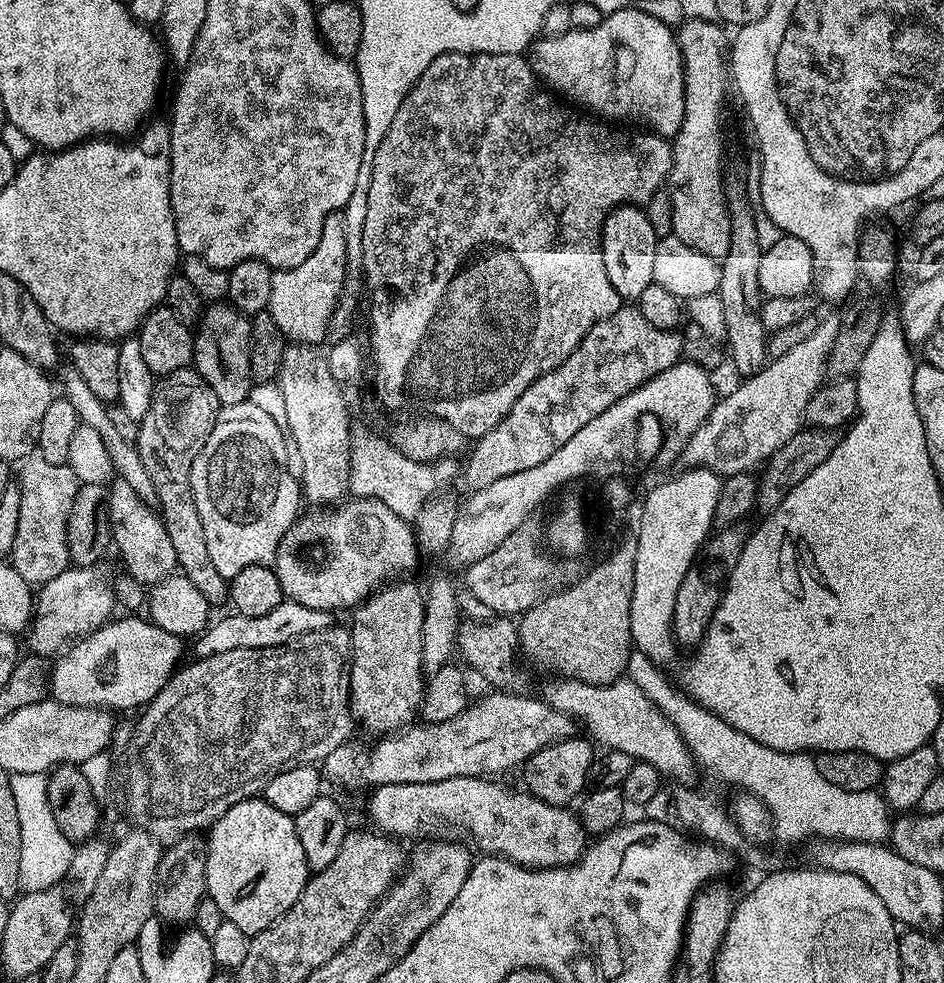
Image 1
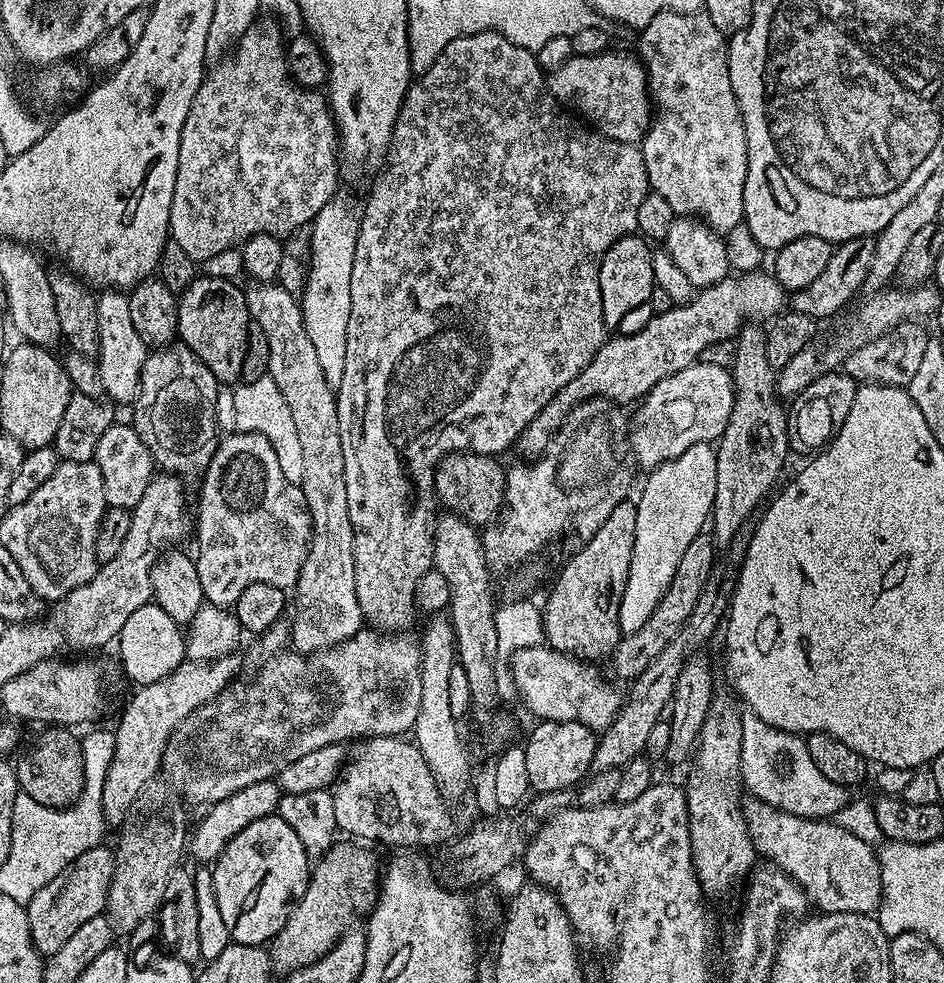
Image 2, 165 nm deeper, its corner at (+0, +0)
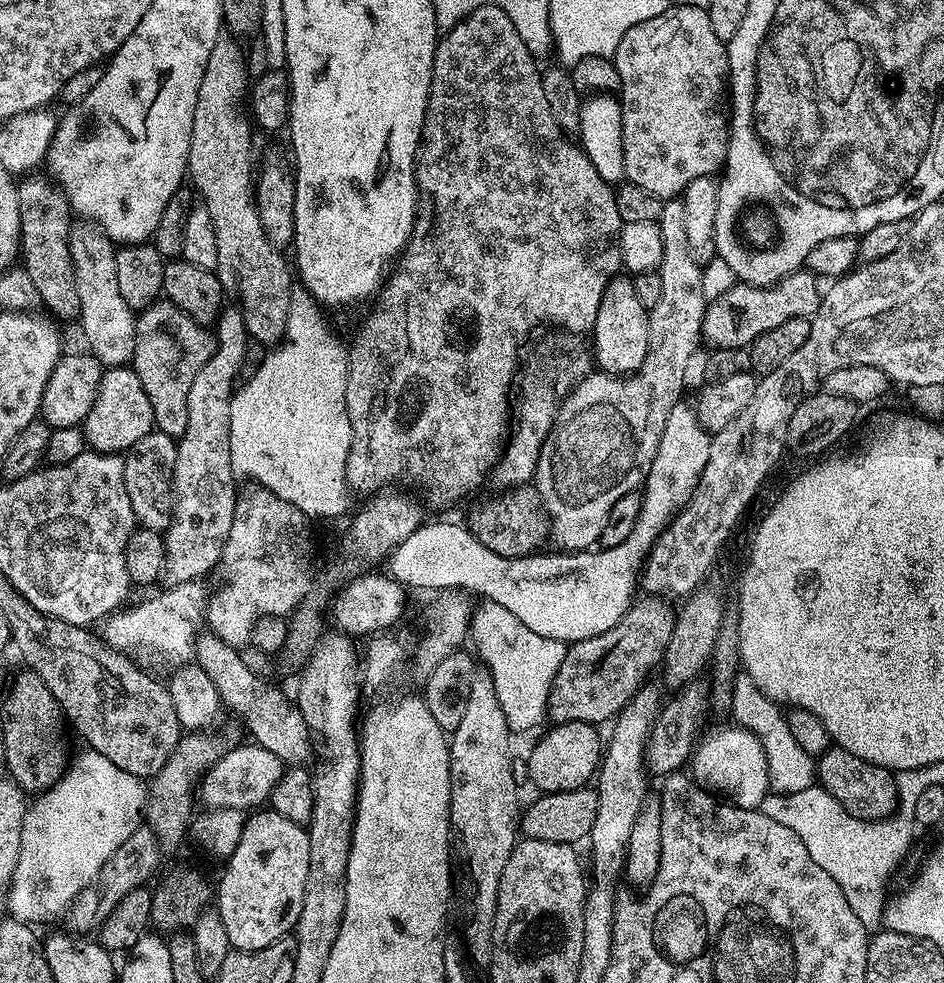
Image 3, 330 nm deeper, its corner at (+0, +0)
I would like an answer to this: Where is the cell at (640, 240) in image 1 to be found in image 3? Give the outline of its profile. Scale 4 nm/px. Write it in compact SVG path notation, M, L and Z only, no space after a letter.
M620 279L609 280L598 306L598 318L590 333L595 367L610 376L630 376L637 372L648 349L648 309L642 306L642 302L638 302L638 294L631 279Z

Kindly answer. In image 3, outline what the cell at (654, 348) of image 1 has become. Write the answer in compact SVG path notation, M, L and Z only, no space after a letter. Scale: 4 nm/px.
M807 270L791 272L785 280L779 280L768 288L756 288L752 284L736 283L726 294L711 301L704 311L705 341L712 348L748 348L766 330L774 330L790 318L811 318L818 310L822 295L821 281Z

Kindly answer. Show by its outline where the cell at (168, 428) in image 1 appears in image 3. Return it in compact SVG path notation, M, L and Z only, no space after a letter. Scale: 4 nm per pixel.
M161 298L139 309L130 367L138 374L146 398L150 398L155 427L167 436L179 438L186 434L186 398L190 398L190 385L198 370L210 362L210 354L214 354L215 349L215 335L205 325L194 322L186 310L178 310L174 302Z

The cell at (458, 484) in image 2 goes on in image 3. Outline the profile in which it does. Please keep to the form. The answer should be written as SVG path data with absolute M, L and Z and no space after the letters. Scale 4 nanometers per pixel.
M531 483L505 491L497 500L482 505L477 512L469 514L466 524L482 546L494 550L494 554L502 554L508 560L539 553L543 549L540 547L550 540L550 516Z

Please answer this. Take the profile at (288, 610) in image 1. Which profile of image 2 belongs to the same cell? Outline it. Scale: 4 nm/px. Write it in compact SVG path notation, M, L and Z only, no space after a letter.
M236 654L224 656L209 663L185 662L172 671L169 676L153 684L145 684L135 689L132 701L124 708L120 716L120 725L116 728L116 745L112 748L112 762L102 776L102 808L104 819L109 825L119 826L128 817L130 806L138 794L142 794L142 786L146 786L161 771L160 763L168 745L168 739L174 730L192 712L204 704L211 704L221 692L229 687L228 679L240 668L240 660Z

